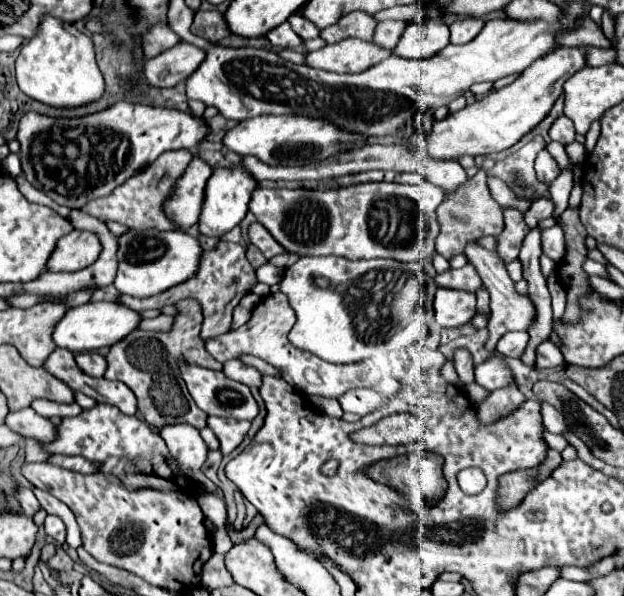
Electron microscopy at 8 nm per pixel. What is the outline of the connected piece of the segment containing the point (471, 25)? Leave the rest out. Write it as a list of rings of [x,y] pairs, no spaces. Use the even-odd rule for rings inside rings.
[[[463,17],[457,19],[455,23],[451,23],[451,43],[469,43],[471,39],[475,39],[479,35],[479,31],[483,29],[485,21],[479,17]]]

